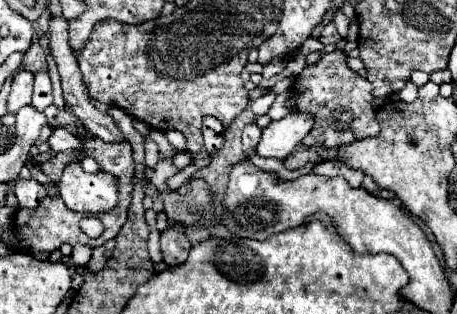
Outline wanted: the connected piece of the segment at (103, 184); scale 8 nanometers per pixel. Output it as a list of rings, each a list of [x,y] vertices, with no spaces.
[[[71,160],[61,174],[61,200],[73,212],[97,214],[109,212],[117,204],[117,178],[105,172],[87,174],[79,160]]]

